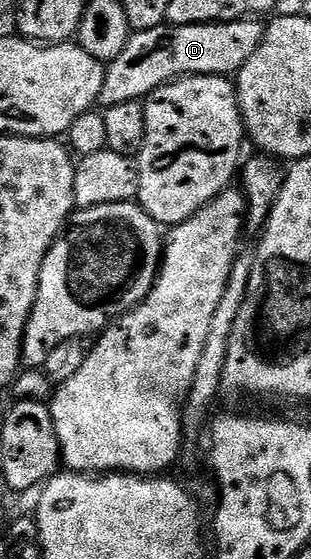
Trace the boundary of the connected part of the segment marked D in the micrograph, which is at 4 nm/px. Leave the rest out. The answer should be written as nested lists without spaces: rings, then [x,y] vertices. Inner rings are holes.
[[[248,17],[180,27],[164,25],[136,31],[119,56],[106,64],[99,103],[109,108],[134,99],[143,101],[157,88],[172,83],[174,79],[183,79],[186,75],[230,76],[237,73],[245,61],[257,53],[264,30],[264,24],[258,18]]]

